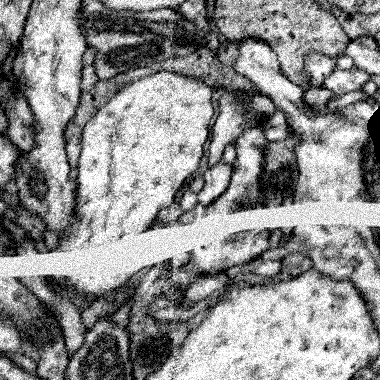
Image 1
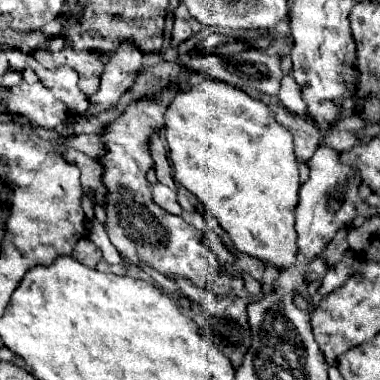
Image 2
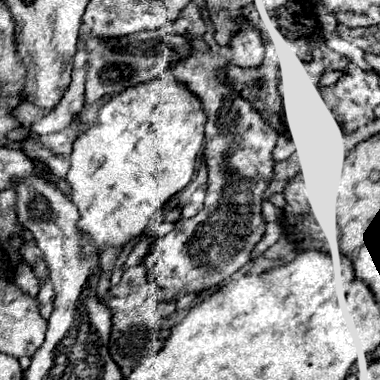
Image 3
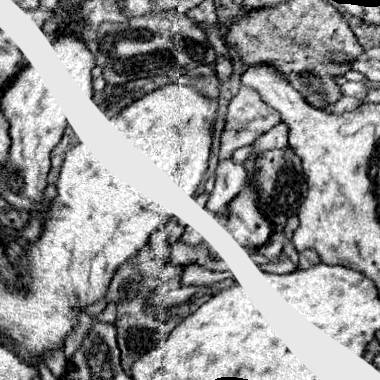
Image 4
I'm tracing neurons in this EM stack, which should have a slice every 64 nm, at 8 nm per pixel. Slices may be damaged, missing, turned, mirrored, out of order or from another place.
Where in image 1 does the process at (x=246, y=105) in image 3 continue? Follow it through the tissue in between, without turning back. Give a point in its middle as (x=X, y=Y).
(x=239, y=237)

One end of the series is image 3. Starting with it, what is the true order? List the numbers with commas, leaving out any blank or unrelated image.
3, 2, 1, 4

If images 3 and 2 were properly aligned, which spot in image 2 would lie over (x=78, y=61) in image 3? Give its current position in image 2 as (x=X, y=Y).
(x=289, y=58)

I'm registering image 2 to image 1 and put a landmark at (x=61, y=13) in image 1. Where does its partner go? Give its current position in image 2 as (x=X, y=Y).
(x=316, y=32)

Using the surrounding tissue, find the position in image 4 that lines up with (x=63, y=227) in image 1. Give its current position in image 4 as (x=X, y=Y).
(x=52, y=232)

